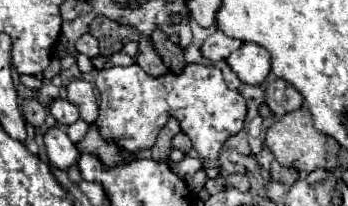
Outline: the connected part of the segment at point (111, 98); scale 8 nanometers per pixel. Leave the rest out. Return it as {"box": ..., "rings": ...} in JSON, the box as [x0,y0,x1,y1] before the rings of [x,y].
{"box":[95,62,247,160],"rings":[[[197,62],[185,64],[179,74],[167,72],[157,78],[143,72],[137,64],[103,68],[95,78],[95,86],[101,94],[101,112],[97,118],[101,136],[131,152],[151,148],[163,124],[174,117],[182,132],[191,138],[197,154],[203,160],[217,160],[227,138],[243,130],[247,116],[245,98],[237,90],[229,90],[225,86],[221,70]]]}

